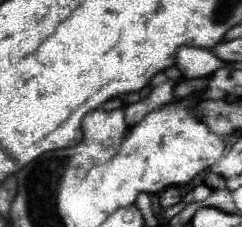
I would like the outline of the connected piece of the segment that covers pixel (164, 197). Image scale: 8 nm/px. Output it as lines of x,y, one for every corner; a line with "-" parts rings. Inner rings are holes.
170,187
170,189
160,193
160,205
162,205
162,209
166,209
170,205
176,205
178,201
180,201
180,193
178,193
176,187

